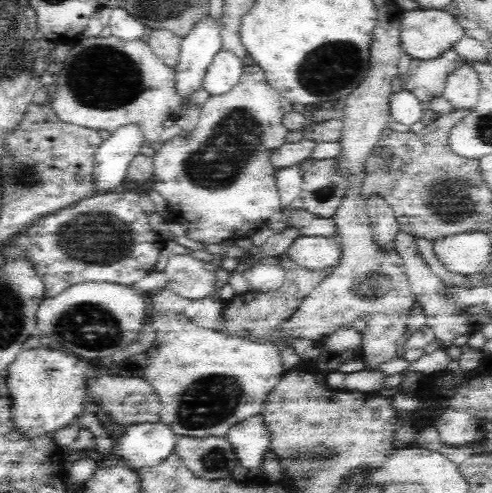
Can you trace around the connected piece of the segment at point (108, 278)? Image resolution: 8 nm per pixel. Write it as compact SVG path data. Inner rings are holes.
M112 192L112 194L90 196L86 200L80 200L72 208L64 208L52 216L44 216L24 234L14 238L8 244L6 252L20 250L20 248L30 250L28 256L32 256L32 264L36 266L36 272L46 282L44 296L48 298L58 292L60 294L66 292L74 284L90 284L90 282L114 282L114 284L134 288L148 274L156 272L162 246L164 240L156 232L152 232L148 224L148 214L140 208L140 196L134 192Z

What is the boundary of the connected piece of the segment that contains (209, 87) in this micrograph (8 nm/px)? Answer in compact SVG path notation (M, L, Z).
M220 50L214 56L212 64L208 66L208 72L204 74L202 88L206 92L210 92L212 96L220 96L224 92L230 92L238 84L244 68L246 68L246 64L234 52Z

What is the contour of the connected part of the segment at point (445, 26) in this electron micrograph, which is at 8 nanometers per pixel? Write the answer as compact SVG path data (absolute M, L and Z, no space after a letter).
M446 10L404 12L400 26L402 50L414 60L436 60L466 38L466 28Z

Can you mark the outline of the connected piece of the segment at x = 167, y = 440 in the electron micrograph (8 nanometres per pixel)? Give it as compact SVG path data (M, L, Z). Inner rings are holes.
M158 422L158 424L134 424L134 426L124 428L120 438L114 440L110 456L96 456L96 464L98 464L98 468L110 468L108 462L114 460L114 464L136 470L136 472L140 468L154 468L176 452L176 440L178 440L178 434L162 422Z

